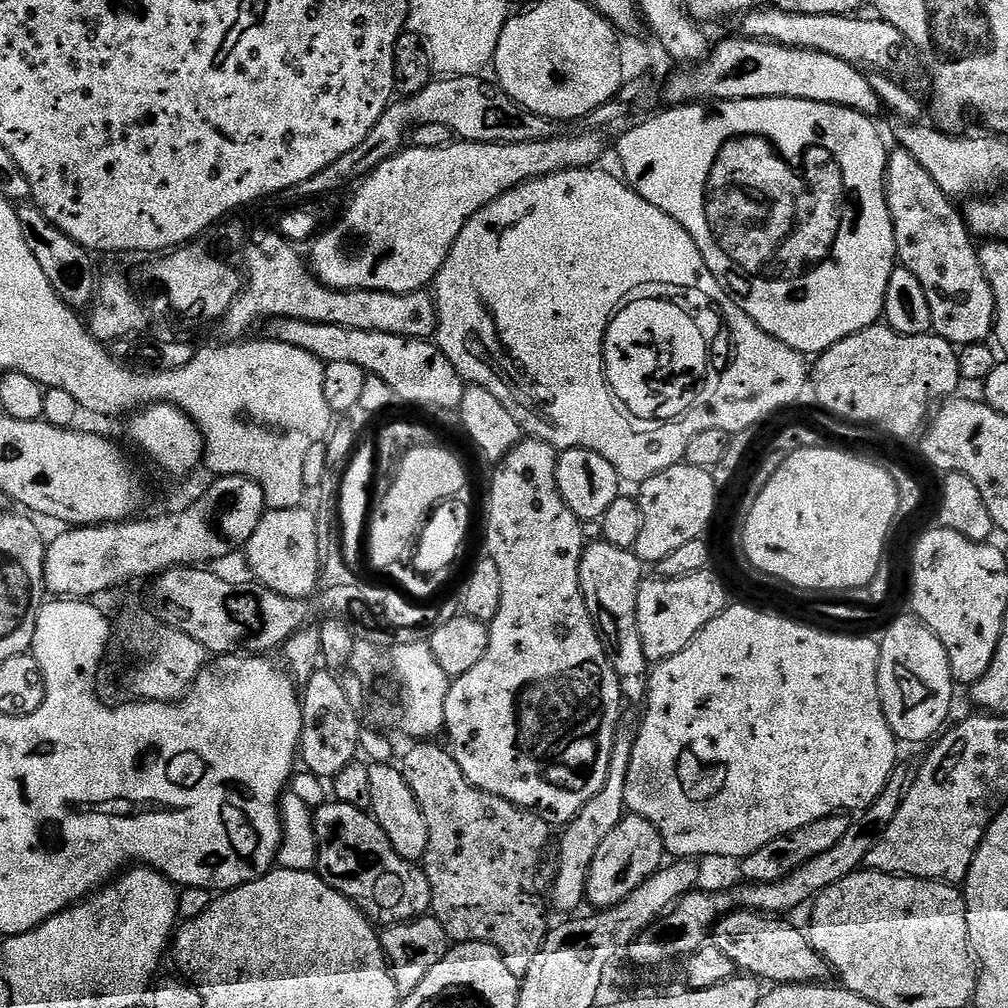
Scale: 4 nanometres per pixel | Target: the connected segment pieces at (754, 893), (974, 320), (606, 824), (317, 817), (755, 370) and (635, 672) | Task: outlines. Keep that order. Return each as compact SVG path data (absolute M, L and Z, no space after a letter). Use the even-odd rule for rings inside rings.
M903 770L893 772L891 778L886 782L882 794L878 794L874 803L863 809L849 823L846 834L842 834L842 838L838 838L838 846L834 846L834 850L826 850L826 854L818 854L818 858L810 858L810 862L798 866L798 870L794 870L784 880L769 884L745 883L743 885L745 888L740 892L740 900L744 903L741 905L745 909L765 914L792 914L788 912L802 907L804 903L807 905L827 888L834 886L834 882L842 882L842 878L846 878L852 872L861 871L865 867L866 854L870 854L870 850L874 850L874 846L882 838L886 826L890 826L890 822L894 822L894 814L898 814L898 806L902 806L904 793L908 791L909 783L910 776L907 776Z
M903 150L893 151L889 155L886 187L890 214L894 222L896 254L899 263L908 268L910 274L914 274L918 282L922 282L922 290L926 290L926 302L930 302L932 315L932 332L954 346L985 343L993 335L996 322L994 294L980 265L980 253L961 209L952 205L955 203L941 190L938 182L934 182L934 178L926 174L925 168L917 162L914 154Z
M621 726L616 730L614 738L614 750L610 754L610 770L606 774L606 782L602 782L602 790L582 806L582 810L569 822L563 829L560 836L560 849L556 852L556 881L552 884L552 904L564 914L576 914L581 911L580 907L585 907L586 897L588 895L588 879L590 878L590 866L594 862L594 854L598 854L598 846L606 842L606 834L618 826L618 822L624 819L626 809L624 799L626 798L626 774L630 770L630 758L634 754L634 742L636 741L636 728L630 726Z
M331 803L317 807L313 818L317 840L315 871L319 876L354 902L377 926L404 924L425 915L432 907L432 895L423 867L400 857L371 811Z
M600 166L571 168L519 184L478 210L478 214L466 222L462 234L458 234L442 270L436 275L434 340L446 358L450 358L456 373L469 385L490 390L490 394L494 394L494 398L498 398L498 402L510 410L516 423L529 437L545 440L557 450L590 450L606 458L606 462L614 466L621 478L632 476L633 485L639 486L649 480L654 472L661 472L683 461L690 438L694 438L694 434L703 428L720 430L720 424L724 424L724 430L733 436L734 428L752 424L753 420L763 425L768 415L779 413L779 404L792 400L800 392L803 368L795 355L796 350L786 346L786 342L778 342L778 338L758 327L729 296L718 278L710 274L694 238L686 234L683 226L674 222L674 218L670 218L670 214L658 206L650 206L646 198L629 188L619 175L616 176L603 172ZM603 314L605 321L601 324L599 320Z
M603 538L597 540L597 544L589 543L585 547L578 566L582 598L586 602L586 610L590 610L590 618L594 622L596 633L600 635L600 640L604 643L608 660L612 663L612 669L620 676L621 697L625 701L643 701L648 690L645 673L649 671L650 661L646 658L646 654L642 654L642 638L638 635L638 590L642 579L642 573L640 573L642 565L633 549L619 548Z

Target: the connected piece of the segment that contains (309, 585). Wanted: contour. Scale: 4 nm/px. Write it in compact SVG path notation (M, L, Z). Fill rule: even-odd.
M301 506L290 510L268 508L258 530L246 545L248 568L253 572L255 583L274 590L286 598L308 600L321 587L318 526L316 514L311 507Z

